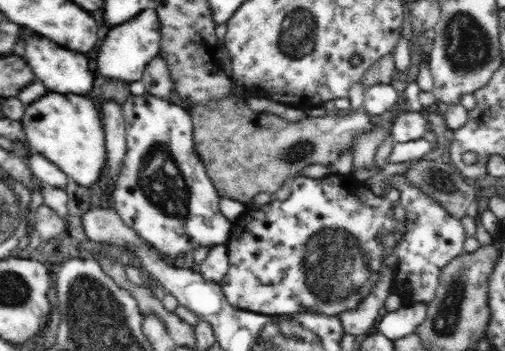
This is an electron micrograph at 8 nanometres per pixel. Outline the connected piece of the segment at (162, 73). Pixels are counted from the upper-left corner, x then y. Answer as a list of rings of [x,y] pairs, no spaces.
[[[164,55],[154,56],[146,65],[141,78],[142,83],[146,85],[146,94],[179,103],[177,82],[171,74],[168,59]]]

